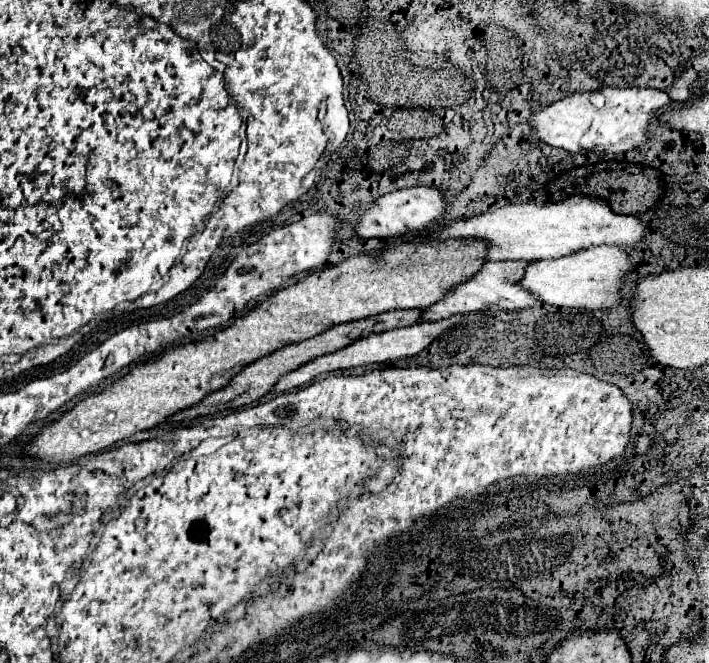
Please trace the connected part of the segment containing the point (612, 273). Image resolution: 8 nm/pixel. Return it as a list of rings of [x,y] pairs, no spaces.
[[[597,246],[585,248],[581,252],[573,252],[573,256],[561,256],[557,260],[531,260],[519,284],[529,290],[537,300],[551,306],[571,306],[571,308],[587,308],[601,310],[619,306],[619,286],[621,276],[631,270],[629,256],[615,246]]]

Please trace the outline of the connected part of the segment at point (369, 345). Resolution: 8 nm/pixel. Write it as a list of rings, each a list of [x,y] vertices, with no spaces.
[[[453,316],[453,318],[447,318],[447,320],[439,320],[439,322],[417,322],[413,326],[405,326],[405,328],[397,328],[397,330],[389,330],[389,332],[379,332],[379,334],[373,334],[369,338],[355,340],[353,344],[349,344],[349,346],[345,346],[345,348],[341,348],[337,352],[329,352],[327,356],[319,356],[319,358],[315,358],[315,360],[295,368],[295,370],[291,370],[289,374],[281,376],[277,380],[277,384],[271,388],[269,396],[285,392],[285,390],[291,390],[291,388],[299,388],[299,386],[311,382],[319,374],[345,370],[345,368],[351,368],[351,366],[365,366],[365,364],[377,364],[377,362],[389,362],[389,360],[397,360],[397,358],[415,356],[425,346],[429,346],[435,338],[439,338],[445,330],[449,330],[451,326],[455,326],[459,322],[461,322],[461,316]]]

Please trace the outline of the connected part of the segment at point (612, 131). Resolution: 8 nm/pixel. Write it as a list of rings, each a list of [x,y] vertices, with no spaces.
[[[605,86],[597,92],[575,92],[569,94],[539,112],[529,116],[529,128],[533,136],[549,146],[563,148],[567,152],[601,152],[617,154],[637,148],[647,142],[651,132],[647,130],[649,122],[655,122],[665,108],[675,108],[673,102],[663,90],[653,88],[611,88]]]

